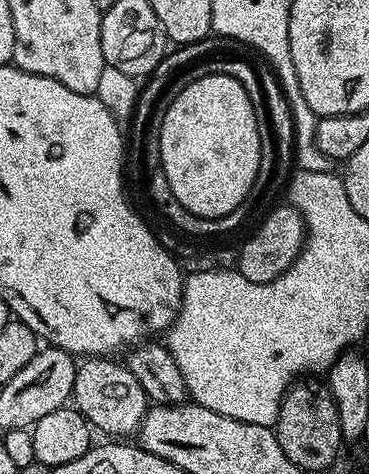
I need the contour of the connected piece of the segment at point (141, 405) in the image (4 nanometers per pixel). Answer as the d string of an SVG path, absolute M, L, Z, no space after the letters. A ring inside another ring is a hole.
M90 356L77 363L75 372L73 409L86 417L95 431L103 430L106 436L122 440L130 434L137 435L138 427L148 409L148 399L140 380L121 361L110 356Z

